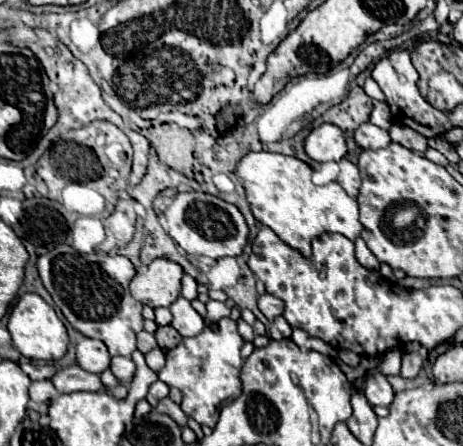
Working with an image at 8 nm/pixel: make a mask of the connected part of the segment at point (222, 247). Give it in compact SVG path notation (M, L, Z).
M198 191L178 193L164 215L170 237L188 255L204 255L212 259L220 259L226 255L238 257L248 241L248 225L242 213L232 203L226 203L208 193L198 193Z

